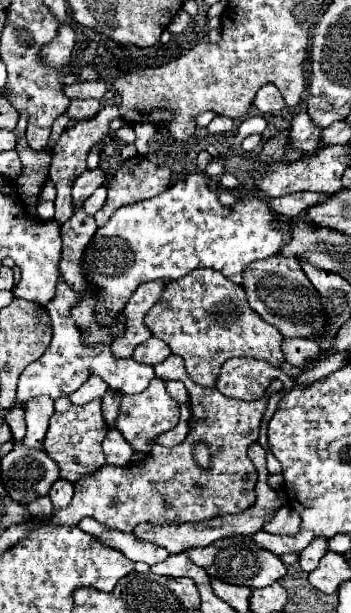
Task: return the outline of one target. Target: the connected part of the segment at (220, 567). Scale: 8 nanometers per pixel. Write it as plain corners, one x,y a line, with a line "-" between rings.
230,536
230,538
222,538
216,540
214,544
206,546
206,548
194,548
188,550
190,560
196,566
202,566
210,578
218,578
222,582
228,584
236,584
236,586
248,586
248,588
264,588
274,584
276,580
280,580
286,574
286,566
282,564
280,556
266,552
264,548
260,548
258,544
254,544
254,540
250,536

